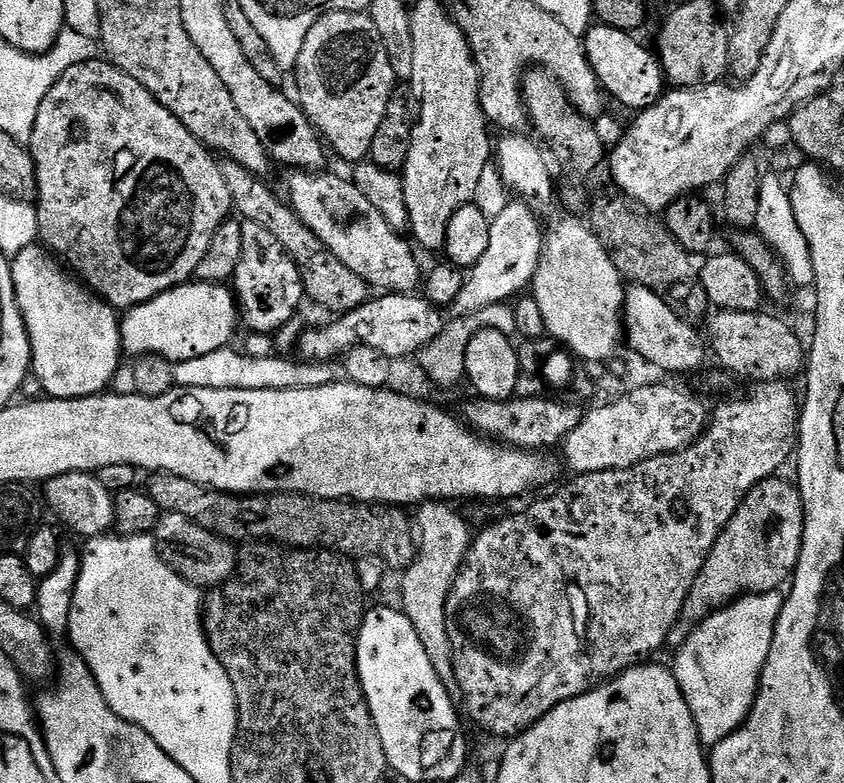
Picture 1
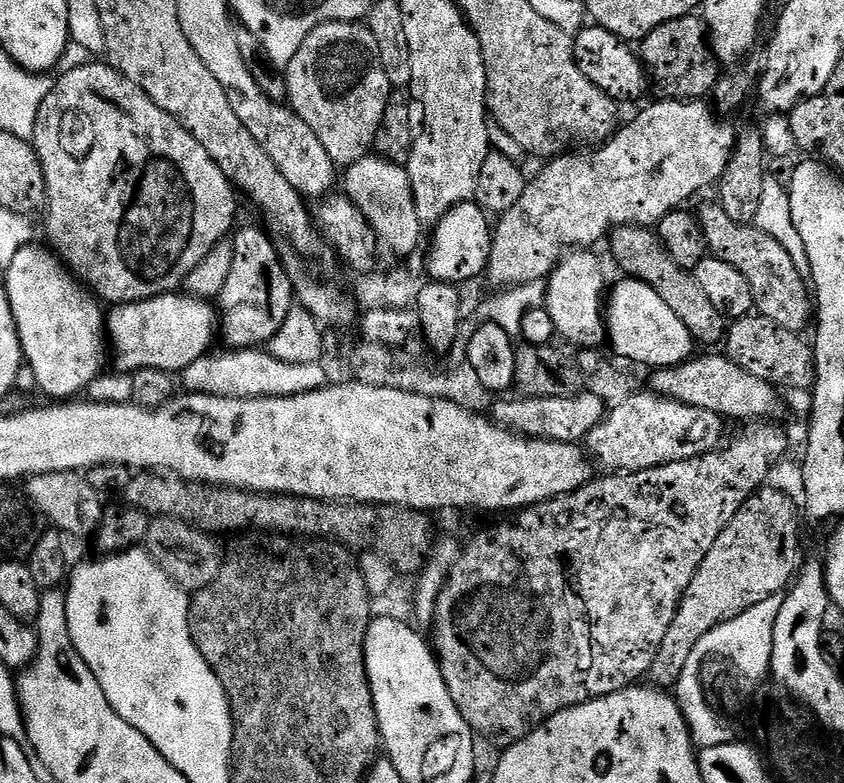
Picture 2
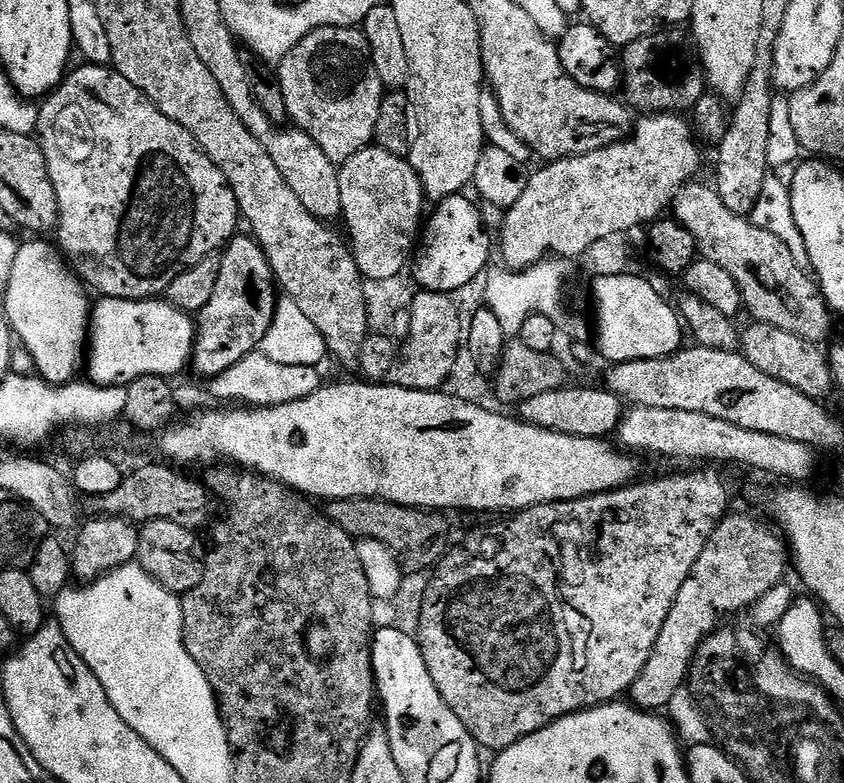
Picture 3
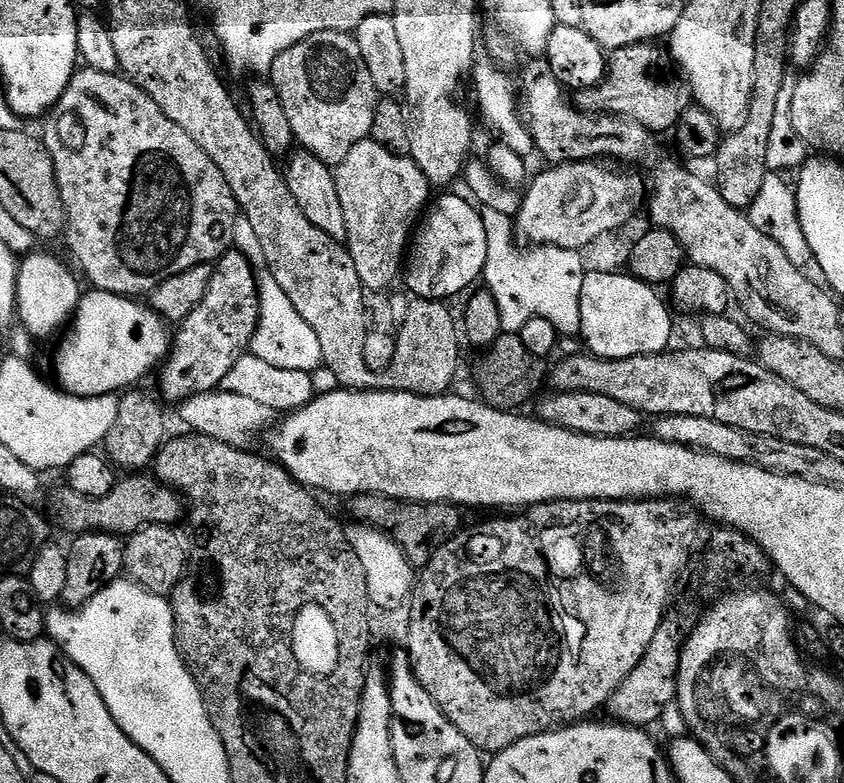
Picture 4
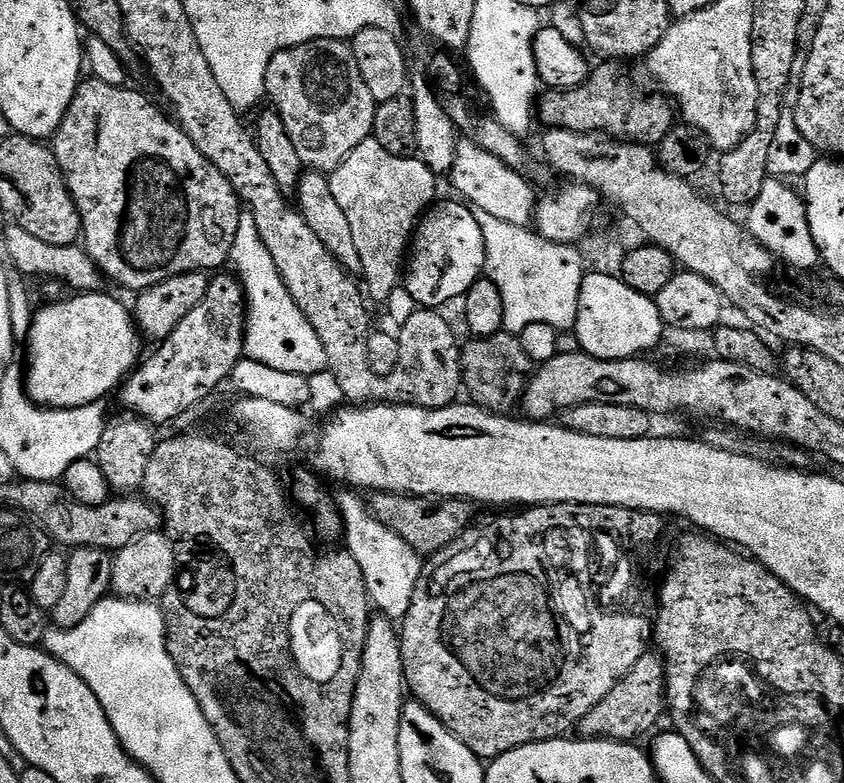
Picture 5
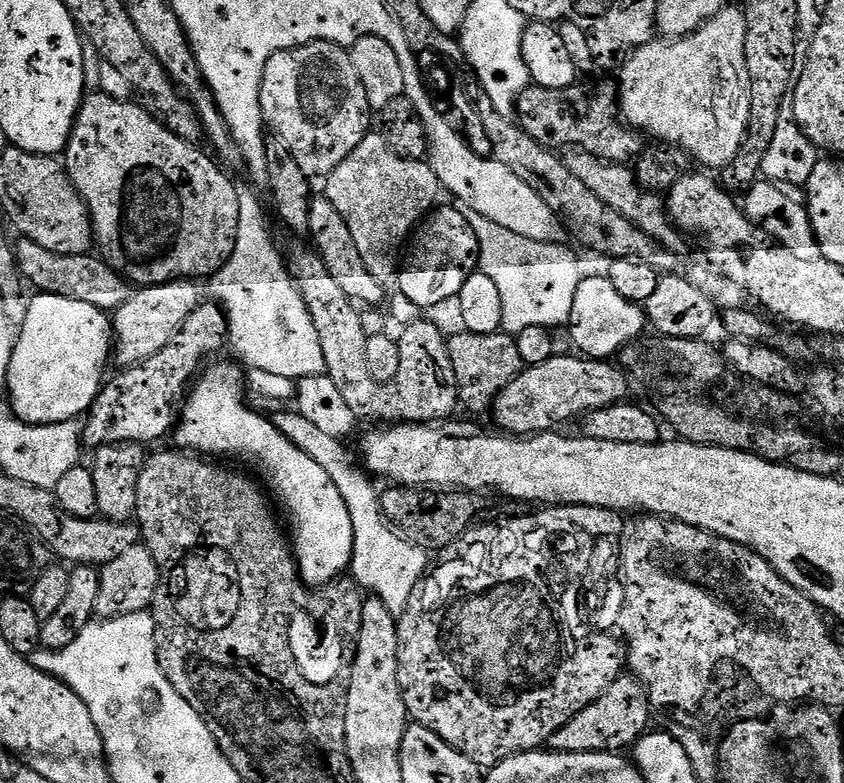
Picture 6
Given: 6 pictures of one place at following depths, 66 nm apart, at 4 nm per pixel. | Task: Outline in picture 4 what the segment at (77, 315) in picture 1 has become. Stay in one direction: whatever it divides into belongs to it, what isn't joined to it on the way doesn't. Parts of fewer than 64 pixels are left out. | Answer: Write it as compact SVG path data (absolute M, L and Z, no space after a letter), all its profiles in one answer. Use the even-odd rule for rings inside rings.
M33 251L23 257L19 261L20 269L18 270L16 315L19 323L33 338L52 336L60 327L63 329L75 316L82 295L81 281L77 273L71 267L68 269L58 257L47 256L40 251Z

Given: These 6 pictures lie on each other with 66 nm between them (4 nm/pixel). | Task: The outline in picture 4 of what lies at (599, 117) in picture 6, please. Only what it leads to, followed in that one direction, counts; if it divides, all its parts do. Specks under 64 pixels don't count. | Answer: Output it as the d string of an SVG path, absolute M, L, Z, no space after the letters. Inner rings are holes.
M649 42L611 49L606 60L604 81L575 93L574 103L582 112L620 116L624 120L638 122L648 132L661 134L671 133L688 109L693 107L694 101L688 82L674 71L669 53Z

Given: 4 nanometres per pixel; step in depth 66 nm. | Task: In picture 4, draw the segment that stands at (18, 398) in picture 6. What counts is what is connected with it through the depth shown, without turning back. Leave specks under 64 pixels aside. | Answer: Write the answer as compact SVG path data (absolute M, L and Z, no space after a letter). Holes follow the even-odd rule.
M88 290L81 295L80 305L76 308L76 314L70 321L70 327L67 329L68 337L60 344L60 353L56 356L56 376L60 379L58 381L59 387L70 395L74 396L98 396L120 394L125 390L131 389L140 379L143 378L147 372L155 373L167 361L170 355L170 332L168 336L169 325L157 314L152 311L151 307L145 306L144 308L135 299L127 296L119 296L118 294L110 294L109 292L98 292L95 290Z

